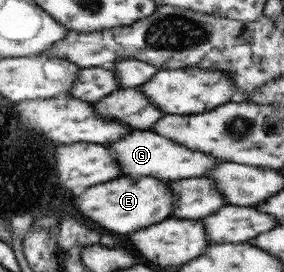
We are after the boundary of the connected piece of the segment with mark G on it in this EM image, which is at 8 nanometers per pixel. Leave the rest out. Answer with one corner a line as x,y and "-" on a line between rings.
136,130
120,140
106,143
105,147
115,152
121,170
126,176
152,176
158,180
200,178
206,176
214,165
221,163
209,154
190,150
181,144
174,144
172,140
165,136
158,136
158,133
153,130

